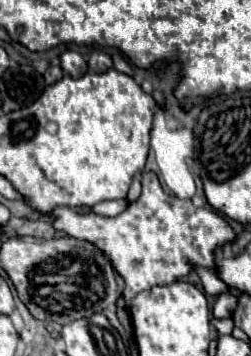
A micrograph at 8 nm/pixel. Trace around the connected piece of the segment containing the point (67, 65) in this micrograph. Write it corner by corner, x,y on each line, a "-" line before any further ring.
65,51
61,55
61,67
71,77
83,77
89,71
87,61
77,51

